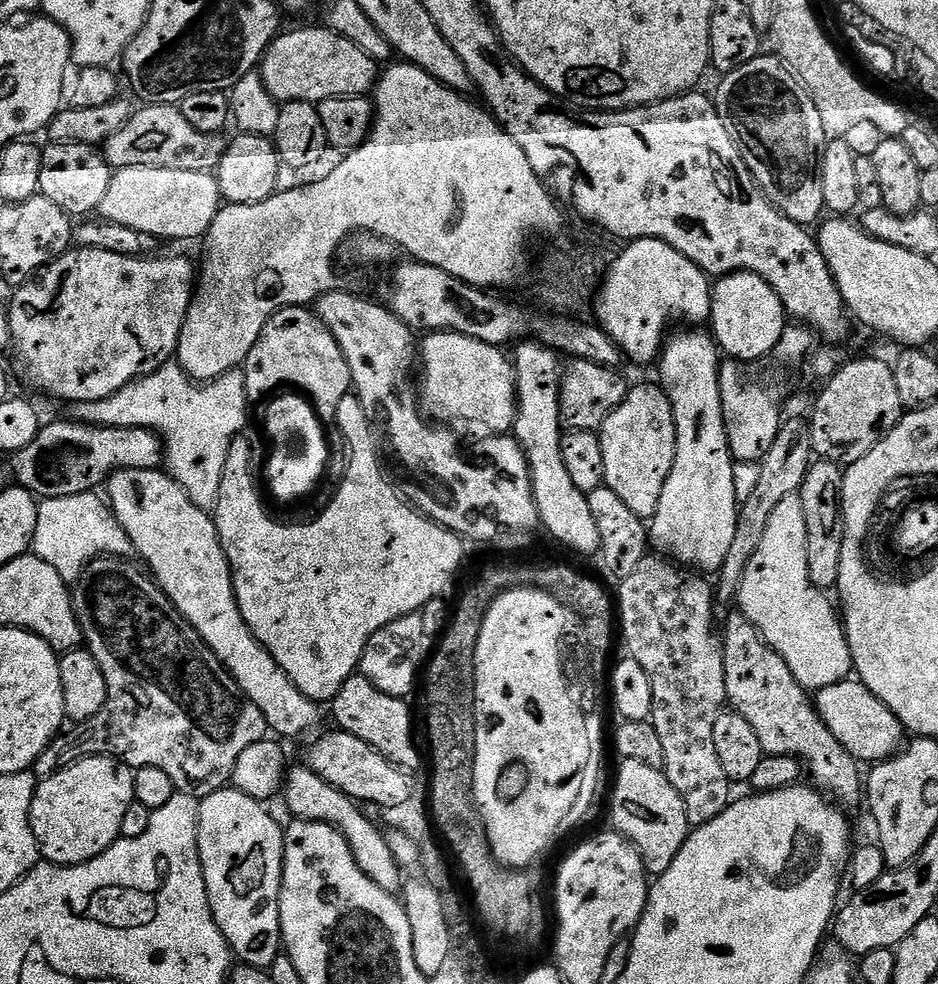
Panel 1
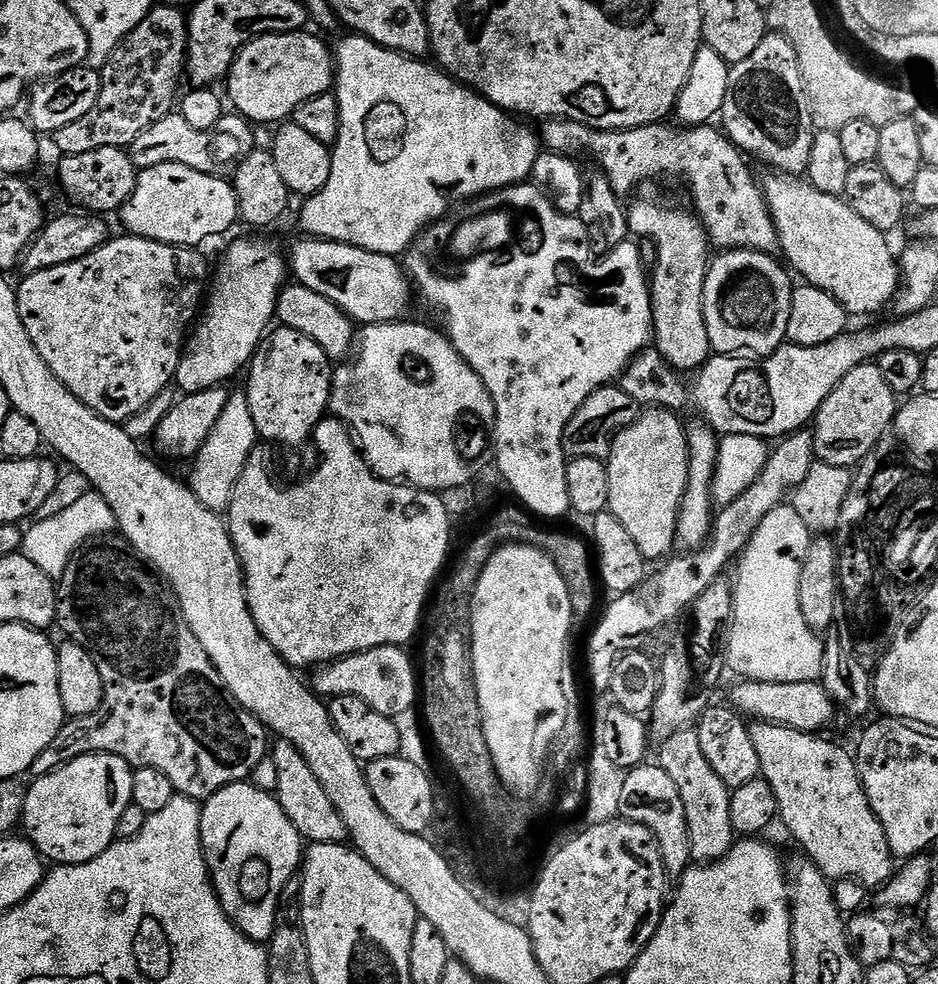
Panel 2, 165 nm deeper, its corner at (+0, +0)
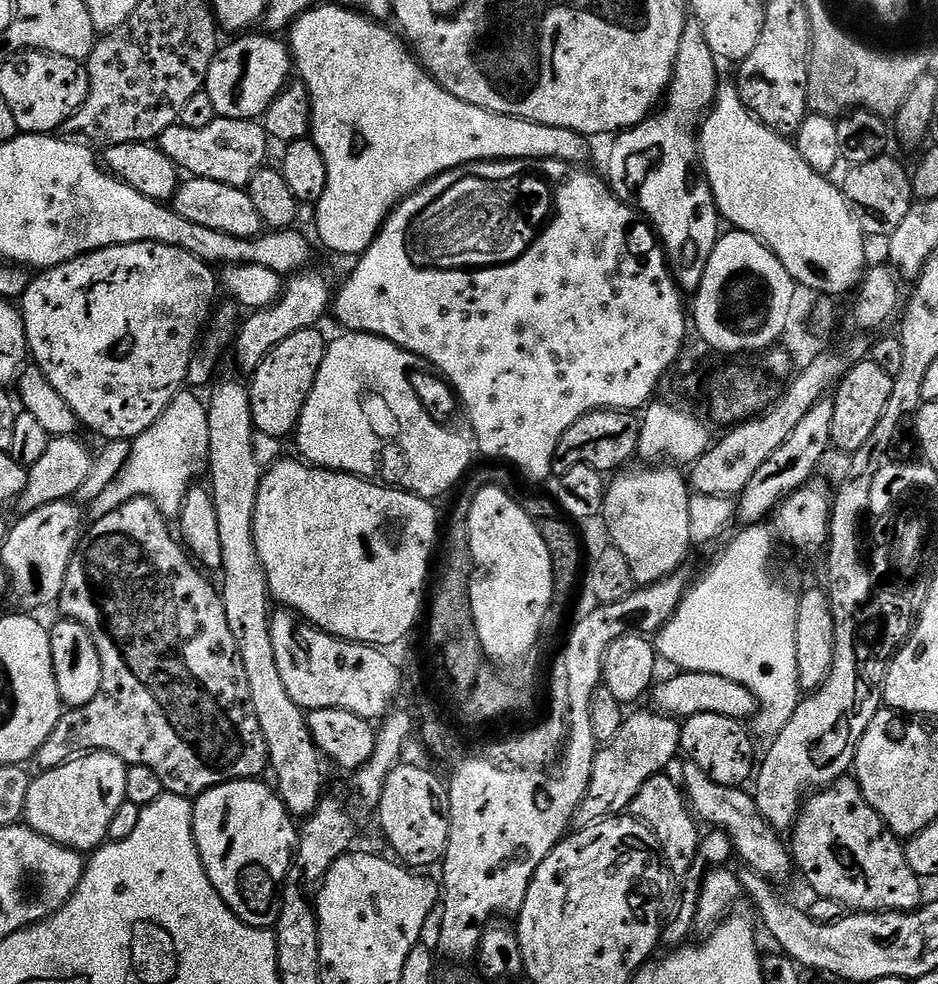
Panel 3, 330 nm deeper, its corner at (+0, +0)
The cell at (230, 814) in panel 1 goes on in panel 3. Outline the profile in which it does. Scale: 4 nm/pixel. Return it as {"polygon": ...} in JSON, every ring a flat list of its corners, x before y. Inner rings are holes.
{"polygon":[[259,779,255,780,232,780,228,784,223,784,217,788,212,788,209,792,203,792,200,796,195,797,192,806,192,829,194,830,194,838,198,846,198,854,200,860,204,863,204,868,208,871,210,882,214,886,214,890,218,890,218,894,222,894,222,898,226,902,226,906,230,906,230,910,234,915,255,928,271,929,275,925,276,920,280,917,281,892,287,881,288,872,292,869,294,853,296,851,296,841,298,839,298,828,294,823,293,817,290,815,284,803,280,800,279,795,273,789,268,788]]}

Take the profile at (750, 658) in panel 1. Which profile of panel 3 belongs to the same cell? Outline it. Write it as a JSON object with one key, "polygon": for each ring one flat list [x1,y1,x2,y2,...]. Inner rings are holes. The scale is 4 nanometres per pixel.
{"polygon":[[845,778,843,780,837,780,836,783,830,785,830,787,809,795,801,807,800,814,796,818,795,825,791,829,790,835,792,835,792,840,790,839,790,855,795,867,797,869,800,867,800,872,804,875,804,878,802,878,803,883,814,889,817,896,830,898,834,902,838,902,845,910,855,910,856,912,911,912,921,907,920,884,922,884,922,880,921,877,914,874,914,870,910,870,910,866,906,862,906,858,904,857,904,844,902,843,901,837,893,836,886,831,884,821,881,820,879,814,868,805,855,779]]}

